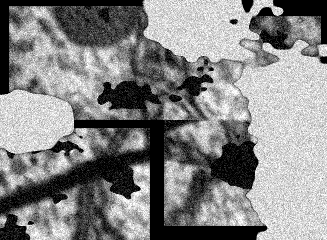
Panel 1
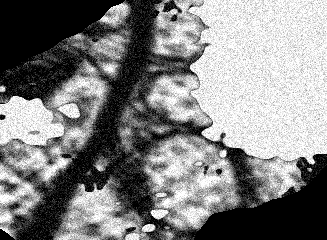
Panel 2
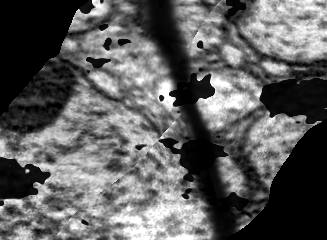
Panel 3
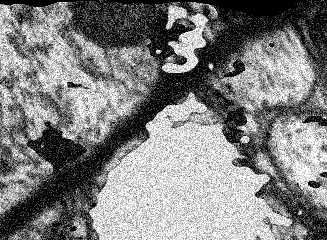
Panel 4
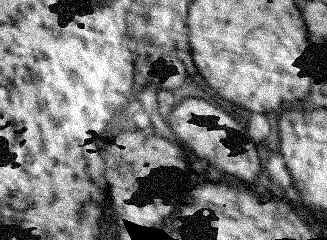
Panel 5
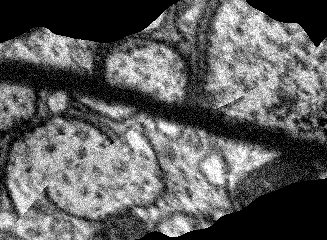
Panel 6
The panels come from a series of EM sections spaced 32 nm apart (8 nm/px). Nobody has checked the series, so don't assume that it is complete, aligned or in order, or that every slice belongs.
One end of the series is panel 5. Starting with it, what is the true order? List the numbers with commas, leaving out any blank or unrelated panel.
5, 1, 4, 3, 6, 2

